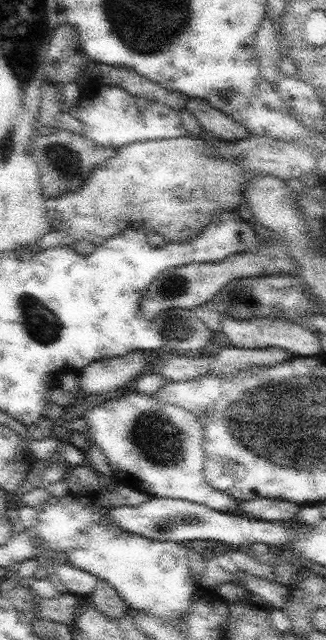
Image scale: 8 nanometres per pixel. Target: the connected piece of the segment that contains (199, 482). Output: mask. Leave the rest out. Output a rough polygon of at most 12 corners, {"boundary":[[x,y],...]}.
{"boundary":[[140,392],[87,411],[119,483],[236,512],[203,421]]}

